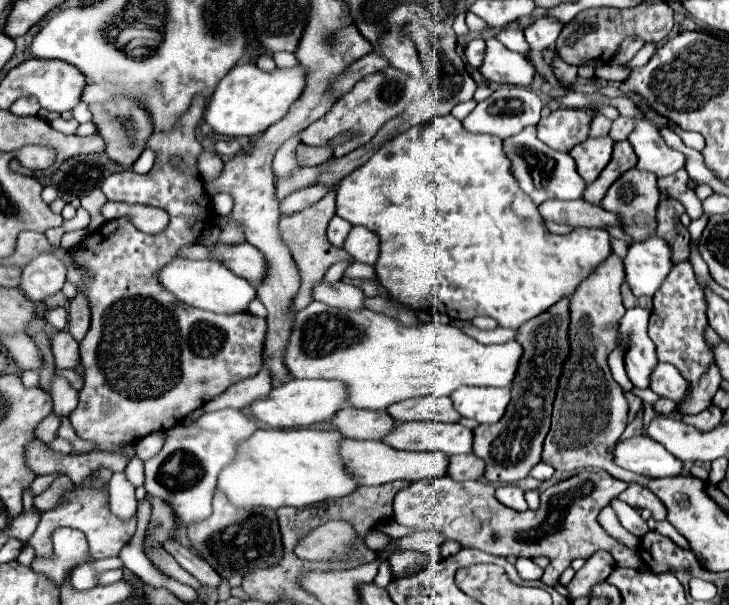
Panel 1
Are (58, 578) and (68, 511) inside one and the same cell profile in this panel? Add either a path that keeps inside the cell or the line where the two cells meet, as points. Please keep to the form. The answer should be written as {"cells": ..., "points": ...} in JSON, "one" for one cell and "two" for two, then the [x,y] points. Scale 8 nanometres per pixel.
{"cells":"two","points":[[36,560],[52,559],[53,547],[50,541],[50,533],[53,533],[60,527],[81,530],[86,536],[90,557]]}

